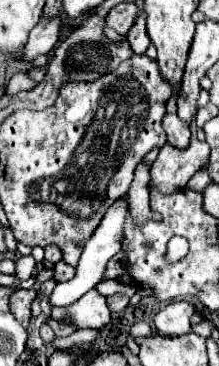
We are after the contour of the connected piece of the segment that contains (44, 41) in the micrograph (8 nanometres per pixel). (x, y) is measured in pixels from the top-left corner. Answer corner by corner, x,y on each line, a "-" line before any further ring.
55,16
51,20
41,18
41,22
31,30
29,42
27,42
25,50
23,50
23,58
27,62
33,62
35,56
49,54
55,48
57,40
59,40
59,24
61,24
59,16

